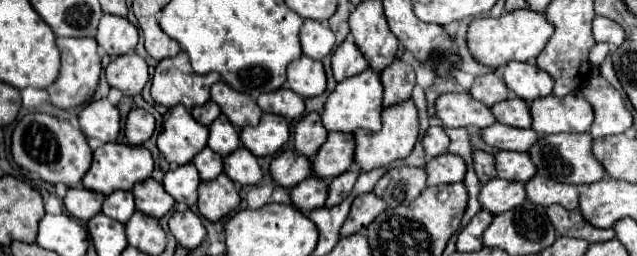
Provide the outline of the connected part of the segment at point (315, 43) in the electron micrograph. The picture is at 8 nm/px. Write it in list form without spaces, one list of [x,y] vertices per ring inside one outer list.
[[[307,19],[301,27],[301,47],[303,47],[303,53],[307,57],[313,57],[317,61],[321,61],[323,57],[327,57],[333,47],[335,47],[335,35],[333,31],[327,27],[327,23],[323,25],[321,21],[313,21],[313,19]]]

